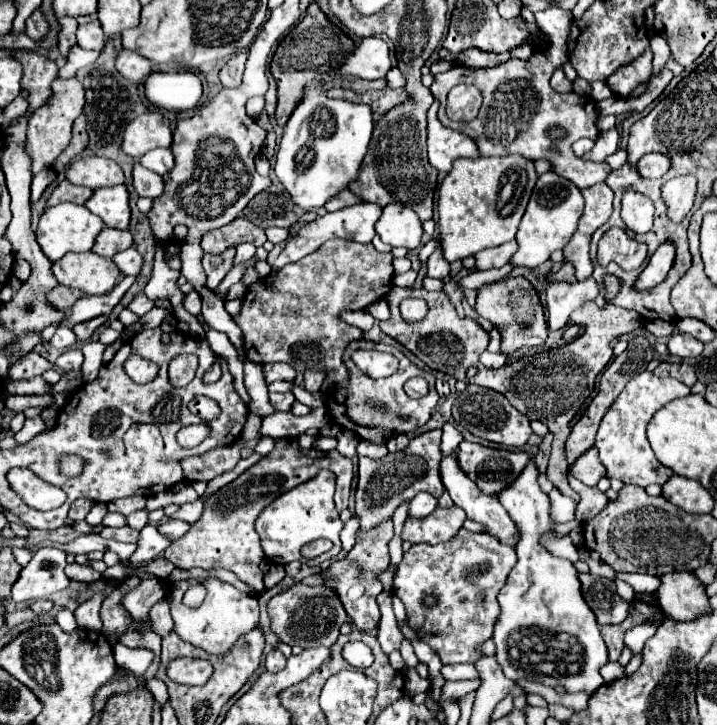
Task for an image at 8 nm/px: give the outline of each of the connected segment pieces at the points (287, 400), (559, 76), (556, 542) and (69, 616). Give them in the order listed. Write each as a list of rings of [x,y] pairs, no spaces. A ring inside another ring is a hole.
[[[270,393],[270,403],[276,411],[290,411],[296,397],[292,393]]]
[[[562,68],[557,69],[550,80],[551,87],[559,93],[568,93],[571,92],[572,83],[568,81]]]
[[[546,537],[544,545],[546,545],[546,549],[548,549],[552,555],[556,555],[556,557],[568,559],[568,561],[572,561],[572,563],[578,561],[578,551],[576,551],[576,547],[572,545],[570,537],[564,537],[564,539],[550,539],[550,537]]]
[[[67,609],[58,611],[54,619],[56,619],[56,623],[58,623],[58,625],[60,625],[62,630],[66,631],[66,633],[70,633],[70,631],[74,631],[74,629],[78,627],[78,625],[76,625],[74,614]],[[62,623],[66,623],[66,625],[62,625]]]

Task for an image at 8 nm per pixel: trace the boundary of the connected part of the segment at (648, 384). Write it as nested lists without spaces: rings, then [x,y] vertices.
[[[644,371],[644,373],[636,375],[634,379],[630,379],[630,383],[624,387],[624,391],[616,397],[616,401],[606,411],[606,415],[600,423],[600,429],[598,429],[598,437],[596,437],[596,447],[600,451],[600,461],[606,467],[608,479],[620,479],[622,483],[646,487],[650,483],[664,485],[672,477],[672,469],[664,467],[656,459],[656,455],[650,447],[648,437],[646,437],[646,425],[652,419],[652,415],[658,409],[662,409],[668,401],[686,397],[688,393],[690,393],[690,389],[686,385],[682,385],[680,381],[660,379],[650,371]]]

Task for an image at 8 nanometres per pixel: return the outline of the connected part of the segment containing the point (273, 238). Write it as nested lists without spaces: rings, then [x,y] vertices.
[[[270,227],[266,229],[266,235],[268,235],[268,241],[270,243],[282,243],[290,237],[290,229],[280,229],[280,227]]]

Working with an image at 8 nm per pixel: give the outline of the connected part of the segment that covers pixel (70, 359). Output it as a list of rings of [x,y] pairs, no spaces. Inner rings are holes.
[[[72,347],[68,351],[64,351],[58,359],[56,359],[56,365],[62,369],[62,371],[72,371],[72,369],[78,369],[82,365],[84,357],[82,357],[82,351],[78,347]]]

